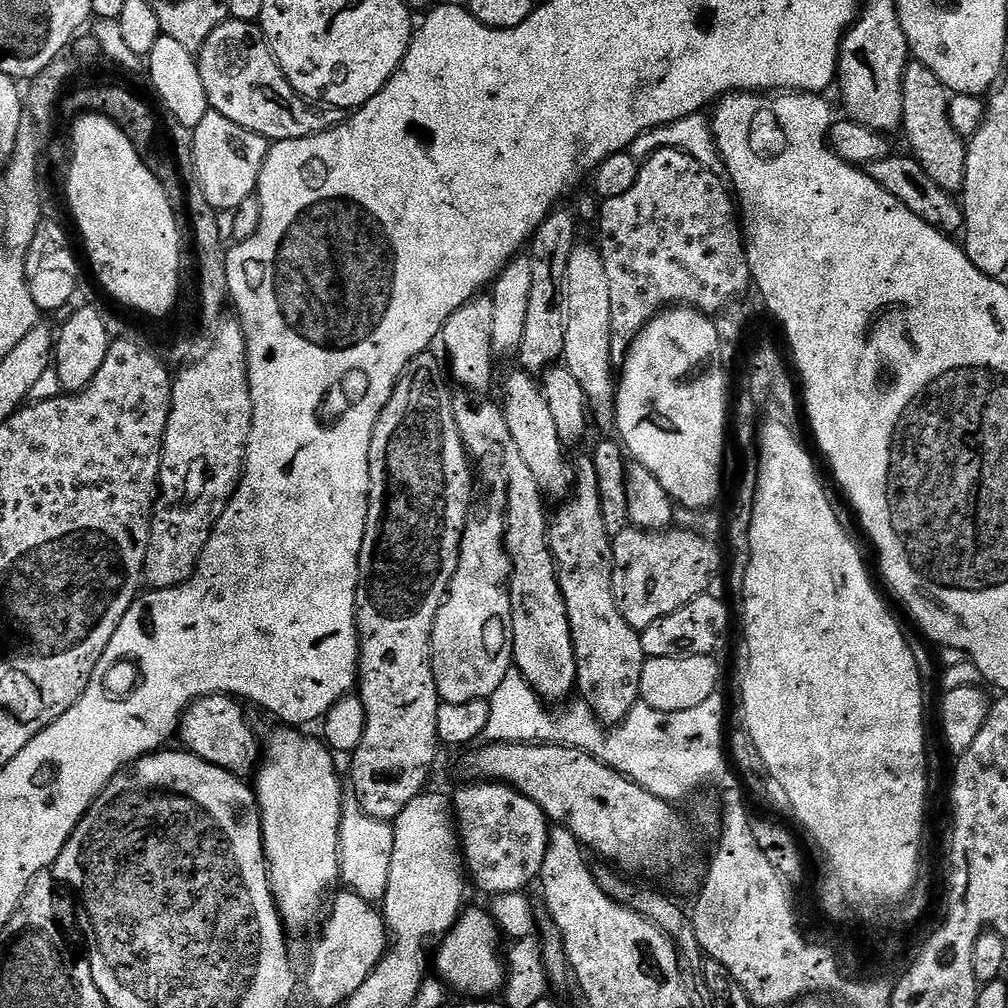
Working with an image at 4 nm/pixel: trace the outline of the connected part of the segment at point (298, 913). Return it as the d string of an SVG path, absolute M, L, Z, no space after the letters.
M280 726L277 727L277 732L273 734L272 737L269 738L268 744L266 740L266 747L263 749L262 752L262 759L254 773L254 781L256 780L256 784L254 783L254 791L256 794L256 802L260 805L260 821L262 822L262 826L264 827L264 853L266 854L266 858L268 859L268 875L272 877L272 890L276 893L276 908L280 912L280 919L284 922L285 929L291 930L292 928L296 932L300 932L303 928L308 928L311 926L312 923L315 922L316 919L319 921L321 919L320 916L320 907L324 904L324 895L327 894L328 891L331 890L335 884L338 884L340 880L340 823L342 822L342 818L344 817L344 809L346 807L346 801L344 801L344 788L340 785L340 776L336 773L336 760L337 757L333 755L330 751L328 745L324 742L321 742L319 739L317 741L312 736L303 736L303 731L297 730L295 727L292 726Z

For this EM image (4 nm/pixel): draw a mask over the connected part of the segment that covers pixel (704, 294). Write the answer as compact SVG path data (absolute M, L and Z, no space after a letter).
M663 148L654 155L649 156L647 160L640 165L638 182L626 190L626 194L621 194L618 198L610 198L603 201L600 208L600 241L598 247L600 256L606 266L606 279L610 281L610 330L612 331L612 362L613 365L620 366L624 363L625 356L628 355L628 348L635 342L637 334L642 331L646 325L652 321L657 312L665 306L684 306L688 305L696 309L697 312L705 314L716 314L726 305L739 297L753 283L752 271L748 265L748 250L745 237L742 235L742 228L736 225L736 208L732 205L733 197L726 187L725 181L716 177L717 173L711 168L704 168L702 162L690 158L677 148Z

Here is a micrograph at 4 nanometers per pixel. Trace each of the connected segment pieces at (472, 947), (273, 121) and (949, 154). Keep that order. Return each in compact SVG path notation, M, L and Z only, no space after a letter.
M471 906L465 907L463 911L461 911L459 920L457 920L455 926L452 927L451 932L449 932L447 936L443 937L443 939L439 941L440 949L438 949L439 944L438 947L435 949L434 968L435 971L436 968L438 971L440 971L437 972L439 979L443 980L445 985L447 985L447 987L451 989L453 993L461 992L461 994L464 996L492 996L496 992L497 995L497 993L499 993L501 989L503 989L504 981L506 979L506 960L505 957L502 955L502 948L500 952L500 940L502 941L502 933L500 929L497 927L496 921L493 919L491 911L489 911L487 907L484 908L471 908Z
M224 20L200 47L198 63L209 109L269 142L301 138L324 128L324 124L336 124L336 120L340 120L340 112L312 116L312 111L304 108L301 100L295 100L284 71L276 65L276 59L268 49L259 23Z
M913 59L904 68L902 78L902 110L904 111L904 123L902 133L908 139L911 155L917 162L942 186L942 190L956 194L964 187L964 175L966 174L966 154L968 146L965 137L956 133L954 126L948 117L948 102L950 93L930 66L922 66L922 62Z

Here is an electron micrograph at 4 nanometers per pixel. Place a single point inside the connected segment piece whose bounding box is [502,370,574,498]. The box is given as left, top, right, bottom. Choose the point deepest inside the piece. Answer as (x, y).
(532, 428)

